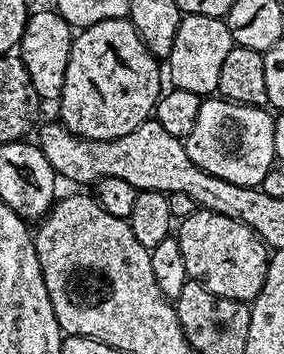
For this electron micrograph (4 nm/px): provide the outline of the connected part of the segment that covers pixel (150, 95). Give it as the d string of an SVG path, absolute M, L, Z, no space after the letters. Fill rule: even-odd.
M128 18L102 20L93 26L85 26L73 37L70 64L66 64L66 84L58 99L59 121L71 134L79 138L94 140L114 140L134 132L138 124L153 117L157 102L160 101L162 66L149 52L137 28Z

